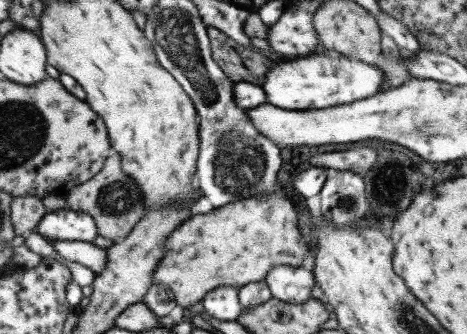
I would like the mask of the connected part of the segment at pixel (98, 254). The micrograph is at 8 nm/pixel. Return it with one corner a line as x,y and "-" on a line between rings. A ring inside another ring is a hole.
55,239
47,242
61,257
88,267
94,276
98,275
105,266
106,249
101,249
91,242
55,241

